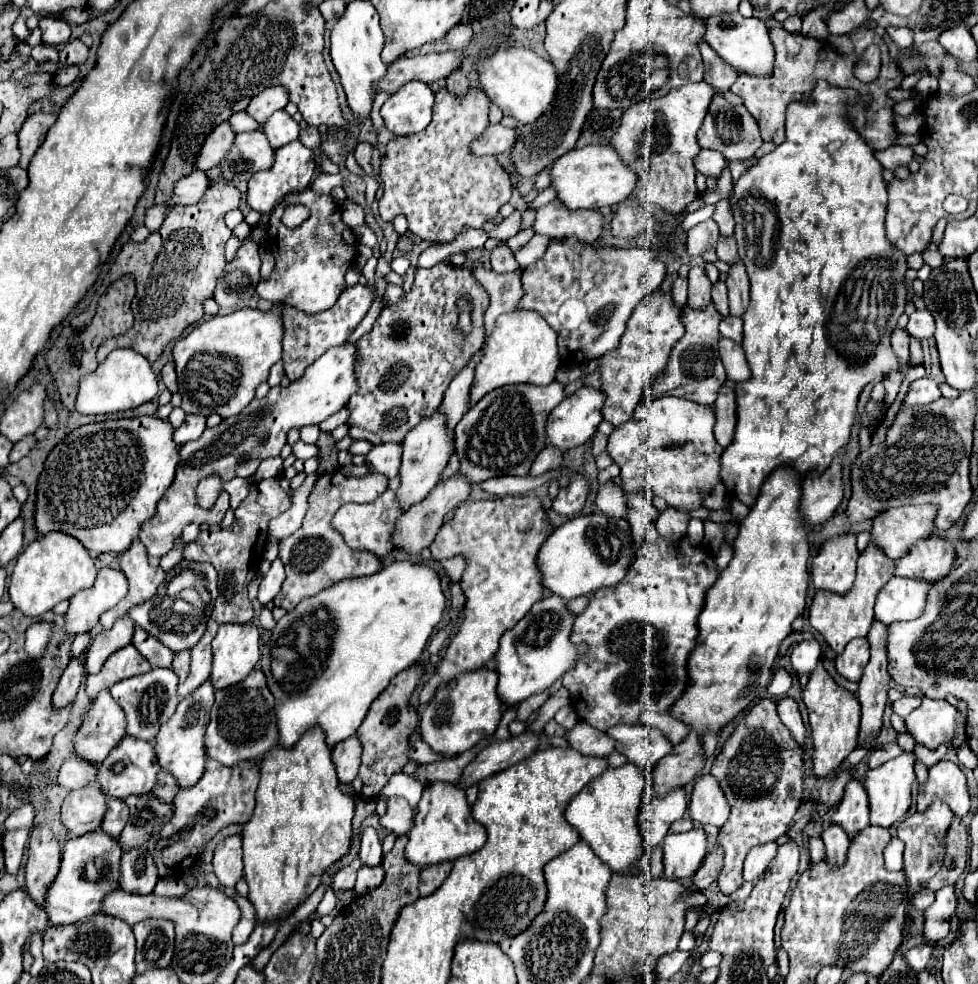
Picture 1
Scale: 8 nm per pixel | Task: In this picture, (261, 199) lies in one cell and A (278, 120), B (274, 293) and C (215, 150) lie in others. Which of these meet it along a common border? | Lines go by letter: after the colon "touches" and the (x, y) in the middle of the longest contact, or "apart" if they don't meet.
A: touches (286, 143)
B: touches (288, 195)
C: apart

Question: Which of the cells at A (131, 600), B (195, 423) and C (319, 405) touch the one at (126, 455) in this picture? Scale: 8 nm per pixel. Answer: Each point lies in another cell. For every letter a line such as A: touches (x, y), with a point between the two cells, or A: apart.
A: touches (128, 547)
B: touches (174, 439)
C: touches (165, 492)

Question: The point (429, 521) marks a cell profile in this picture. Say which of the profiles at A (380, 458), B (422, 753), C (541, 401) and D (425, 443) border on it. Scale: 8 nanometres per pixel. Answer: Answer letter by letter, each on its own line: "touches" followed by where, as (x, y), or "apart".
A: apart
B: apart
C: touches (467, 477)
D: touches (424, 497)

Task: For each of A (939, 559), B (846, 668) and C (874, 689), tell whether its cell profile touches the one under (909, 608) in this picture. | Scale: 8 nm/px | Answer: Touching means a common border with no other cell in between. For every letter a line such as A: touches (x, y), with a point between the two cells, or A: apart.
A: touches (914, 577)
B: apart
C: touches (882, 622)

